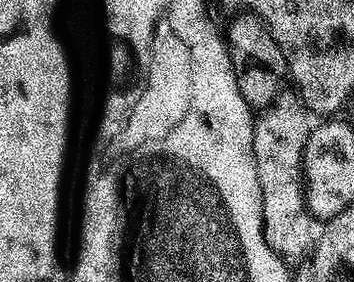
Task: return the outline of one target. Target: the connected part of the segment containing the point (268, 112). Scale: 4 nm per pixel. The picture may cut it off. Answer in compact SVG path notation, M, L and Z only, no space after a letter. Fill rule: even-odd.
M292 91L277 92L271 104L259 110L251 126L252 157L256 160L256 178L262 191L264 238L268 246L285 259L307 254L318 236L317 222L305 211L304 192L298 178L298 162L313 128L313 114Z

